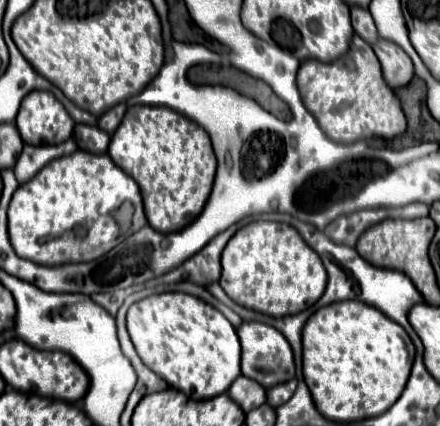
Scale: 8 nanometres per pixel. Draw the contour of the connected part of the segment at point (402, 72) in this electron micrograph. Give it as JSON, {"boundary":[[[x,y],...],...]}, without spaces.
{"boundary":[[[380,37],[378,43],[372,45],[372,49],[382,65],[382,75],[392,89],[404,87],[412,79],[414,75],[412,61],[396,43],[390,43]]]}

